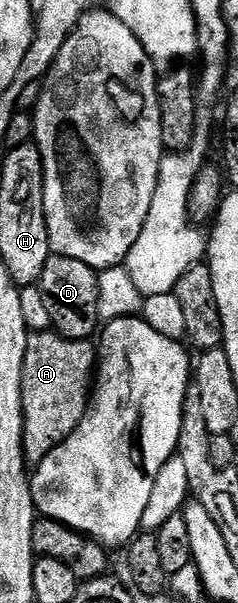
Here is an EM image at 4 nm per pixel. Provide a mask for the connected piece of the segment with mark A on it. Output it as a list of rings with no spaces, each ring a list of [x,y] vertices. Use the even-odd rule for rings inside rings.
[[[55,331],[31,333],[28,339],[28,353],[24,355],[24,451],[26,460],[37,467],[57,445],[64,443],[68,435],[84,419],[86,407],[92,396],[92,382],[96,377],[96,349],[89,340],[73,341]]]

